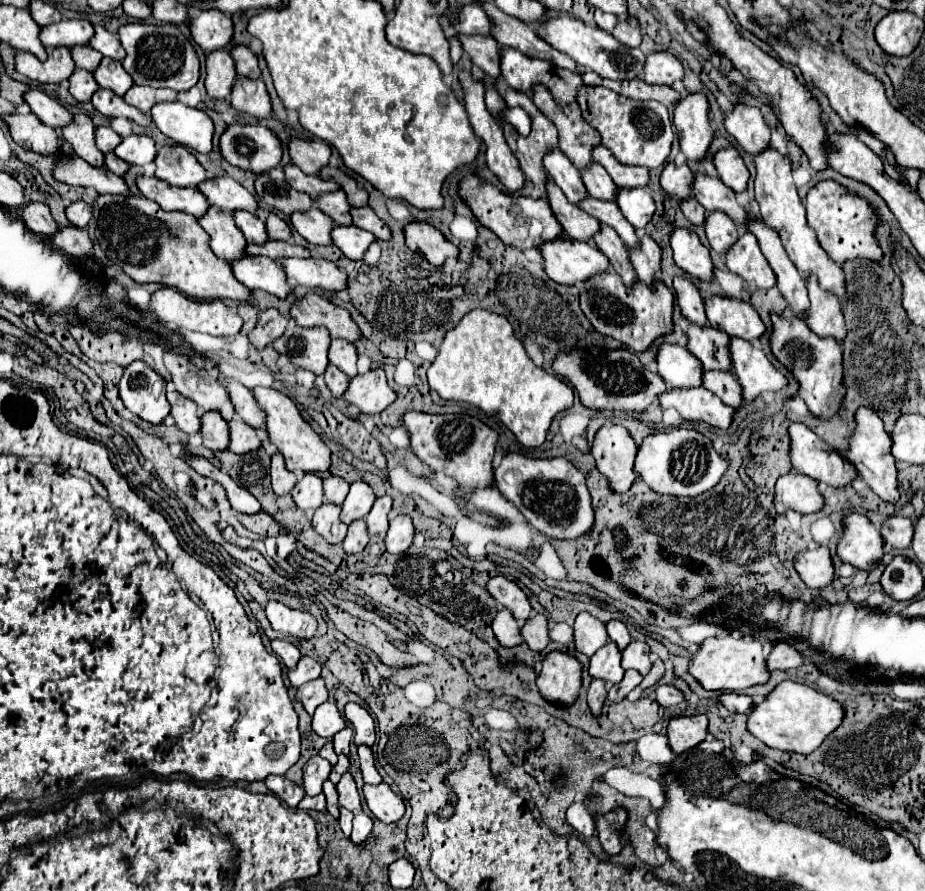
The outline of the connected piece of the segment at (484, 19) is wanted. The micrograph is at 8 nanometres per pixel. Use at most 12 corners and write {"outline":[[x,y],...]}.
{"outline":[[480,5],[460,9],[454,29],[462,35],[490,35],[492,21]]}

